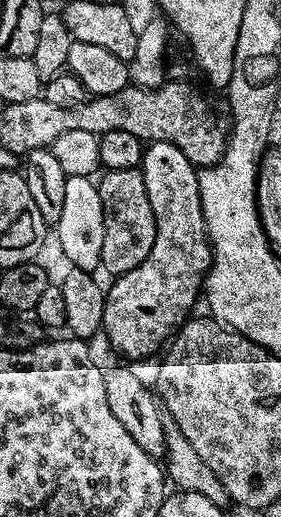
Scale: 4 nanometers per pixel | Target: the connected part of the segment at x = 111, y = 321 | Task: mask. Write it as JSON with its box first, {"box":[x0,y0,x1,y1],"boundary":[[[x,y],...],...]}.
{"box":[101,140,213,362],"boundary":[[[155,140],[146,147],[140,169],[147,186],[147,198],[151,198],[151,210],[155,214],[155,246],[151,246],[151,254],[147,254],[147,258],[143,258],[135,270],[127,270],[127,274],[116,277],[112,281],[113,285],[108,285],[101,323],[114,353],[122,352],[129,362],[156,357],[166,347],[171,334],[176,333],[190,319],[192,312],[189,311],[197,296],[199,300],[202,295],[205,277],[213,265],[213,247],[209,245],[199,198],[198,169],[187,158],[187,154],[183,154],[183,150],[171,142]]]}

